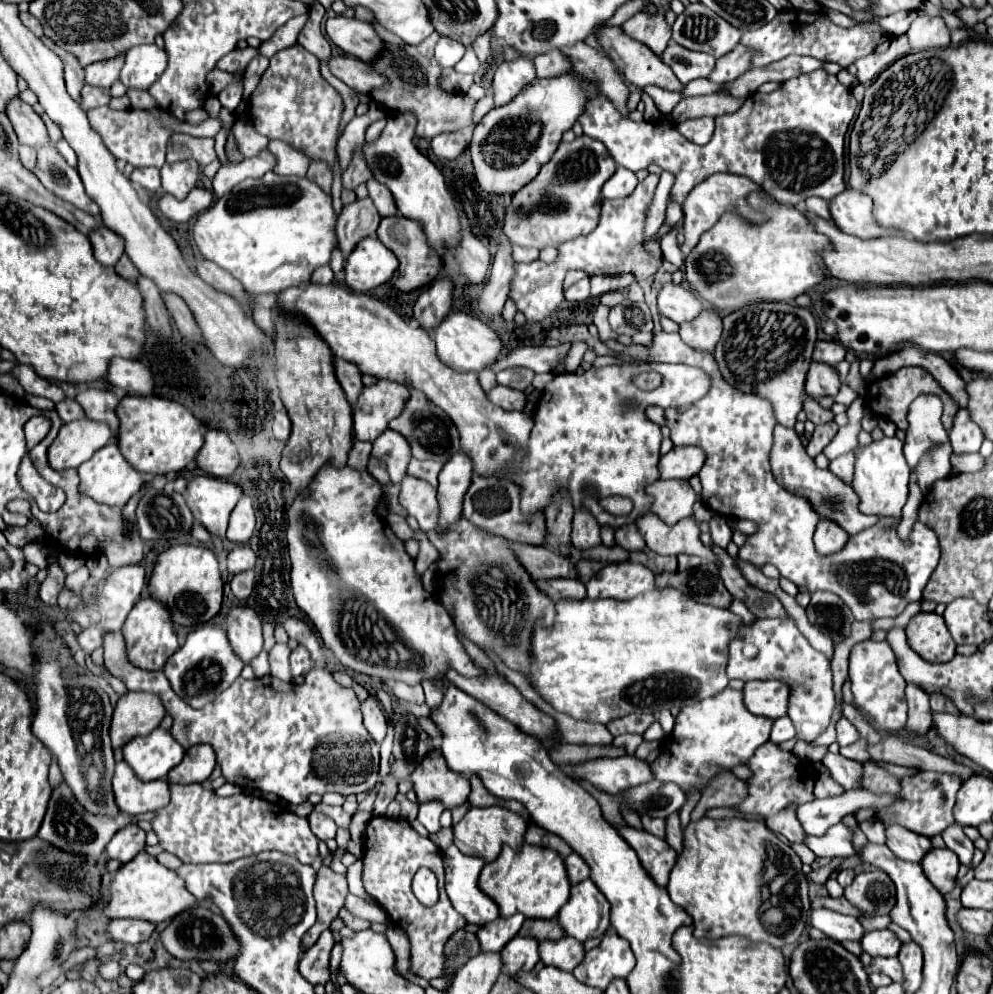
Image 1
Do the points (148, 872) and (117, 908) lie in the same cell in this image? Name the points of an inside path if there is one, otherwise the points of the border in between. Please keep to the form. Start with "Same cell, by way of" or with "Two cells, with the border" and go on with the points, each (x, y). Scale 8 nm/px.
Same cell, by way of (126, 896), (116, 906)

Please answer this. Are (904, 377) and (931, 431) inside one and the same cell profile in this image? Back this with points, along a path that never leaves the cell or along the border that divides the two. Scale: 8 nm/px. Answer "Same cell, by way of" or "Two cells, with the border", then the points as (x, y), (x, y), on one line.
Two cells, with the border (906, 431), (908, 428), (907, 414), (909, 406), (921, 394), (936, 394), (942, 400), (944, 404), (942, 423), (945, 430), (948, 431)

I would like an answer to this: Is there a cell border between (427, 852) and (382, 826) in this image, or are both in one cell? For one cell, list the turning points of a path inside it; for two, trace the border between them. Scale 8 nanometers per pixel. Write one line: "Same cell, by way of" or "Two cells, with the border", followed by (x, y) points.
Same cell, by way of (414, 846), (402, 846)

